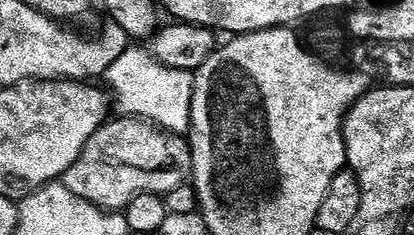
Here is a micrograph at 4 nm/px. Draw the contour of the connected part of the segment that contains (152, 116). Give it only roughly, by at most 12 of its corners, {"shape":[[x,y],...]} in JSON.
{"shape":[[127,48],[107,72],[118,116],[190,130],[195,74]]}

